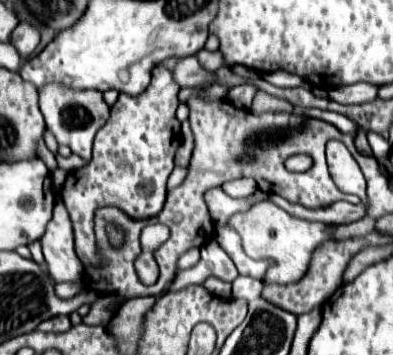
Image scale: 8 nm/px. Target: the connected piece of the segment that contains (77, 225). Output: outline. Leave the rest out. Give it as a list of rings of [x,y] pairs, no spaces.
[[[158,63],[152,69],[152,83],[144,93],[136,97],[120,95],[112,105],[108,123],[96,133],[92,161],[82,169],[68,173],[62,187],[62,201],[74,225],[76,253],[86,267],[96,267],[102,261],[94,235],[96,209],[112,205],[134,219],[156,217],[162,211],[166,201],[166,181],[174,169],[174,153],[178,149],[178,91],[180,87],[174,81],[172,71]]]

